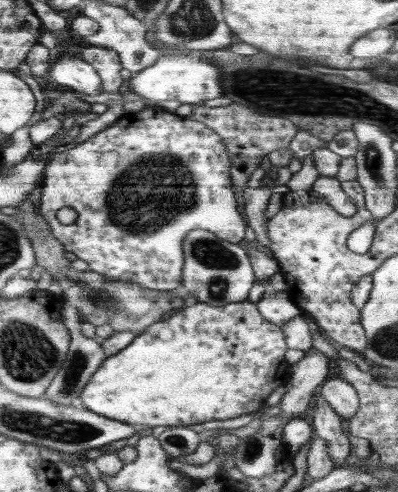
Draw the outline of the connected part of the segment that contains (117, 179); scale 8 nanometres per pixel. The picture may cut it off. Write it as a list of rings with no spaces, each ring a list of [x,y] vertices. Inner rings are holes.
[[[149,105],[138,112],[126,113],[117,121],[110,124],[105,130],[97,132],[82,144],[67,150],[65,153],[55,154],[45,168],[41,182],[41,211],[45,222],[51,228],[51,234],[55,240],[61,242],[65,251],[73,252],[77,258],[87,262],[89,270],[105,276],[108,280],[128,282],[151,290],[173,290],[182,285],[182,269],[184,266],[183,240],[189,232],[197,229],[206,230],[230,243],[243,244],[245,230],[247,230],[246,219],[237,210],[237,202],[232,190],[230,177],[230,157],[226,152],[221,138],[215,132],[209,131],[205,124],[191,117],[181,117],[175,113],[159,110],[158,106]],[[61,208],[71,208],[77,212],[77,219],[72,224],[62,224],[55,214]]]

